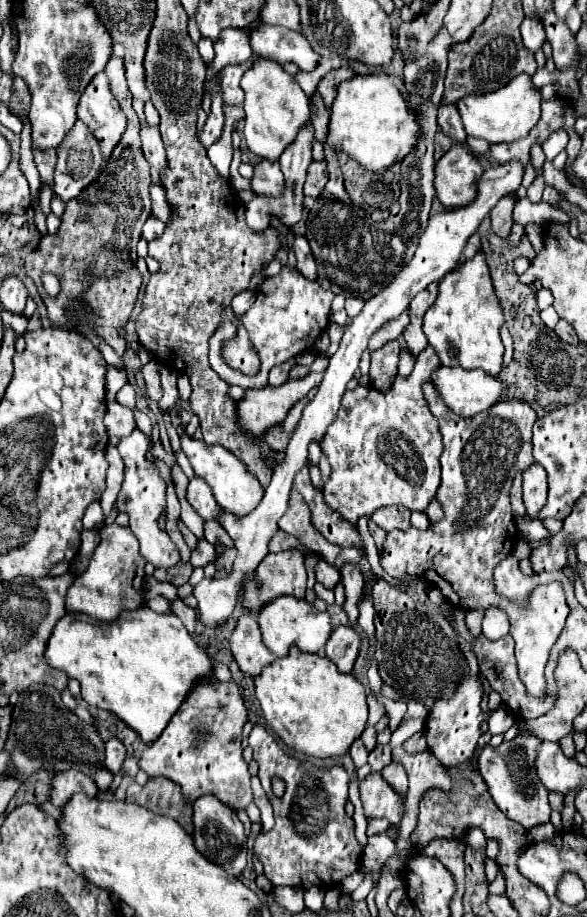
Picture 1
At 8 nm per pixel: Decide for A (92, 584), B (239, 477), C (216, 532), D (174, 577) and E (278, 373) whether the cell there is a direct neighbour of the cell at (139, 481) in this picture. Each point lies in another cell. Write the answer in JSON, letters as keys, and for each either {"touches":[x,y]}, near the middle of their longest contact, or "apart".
{"A":{"touches":[138,544]},"B":"apart","C":"apart","D":{"touches":[169,566]},"E":"apart"}

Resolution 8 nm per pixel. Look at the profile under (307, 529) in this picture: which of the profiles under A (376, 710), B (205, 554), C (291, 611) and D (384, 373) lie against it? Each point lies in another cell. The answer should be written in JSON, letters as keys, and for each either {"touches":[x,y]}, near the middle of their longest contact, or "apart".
{"A":"apart","B":"apart","C":"apart","D":"apart"}

